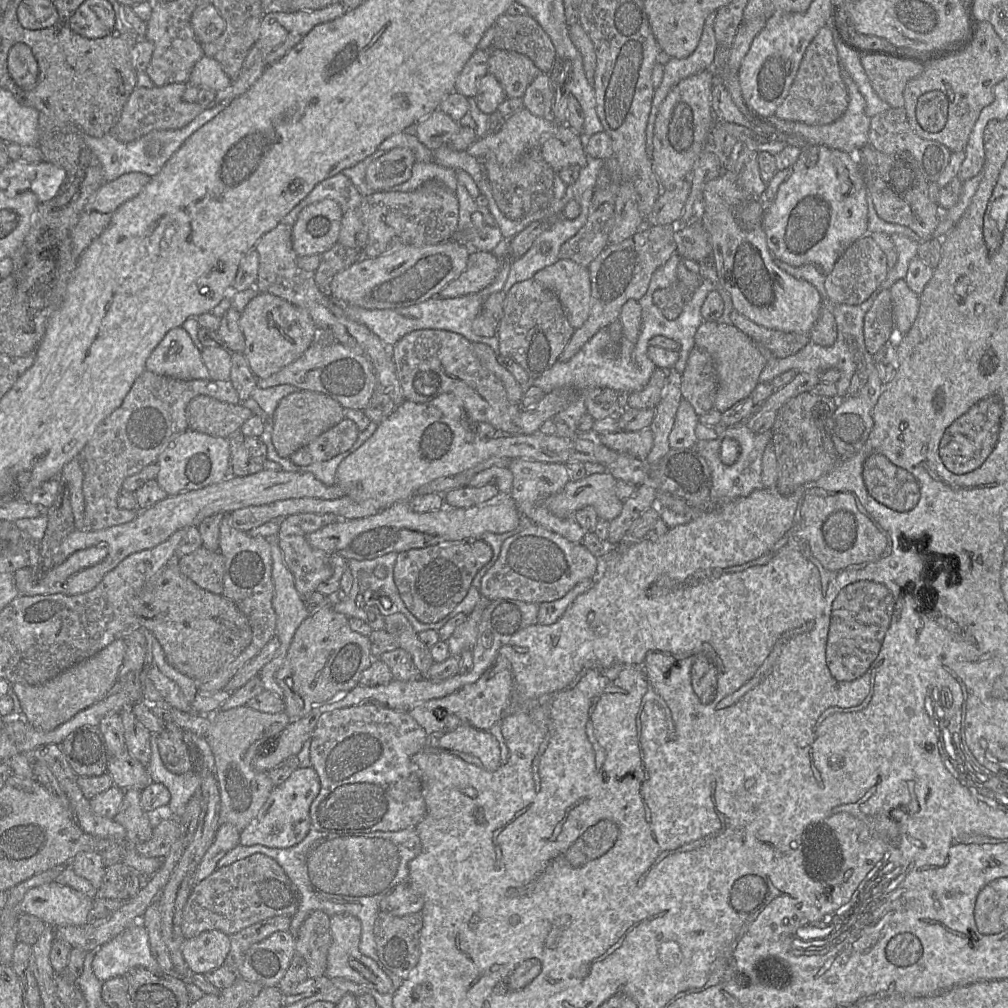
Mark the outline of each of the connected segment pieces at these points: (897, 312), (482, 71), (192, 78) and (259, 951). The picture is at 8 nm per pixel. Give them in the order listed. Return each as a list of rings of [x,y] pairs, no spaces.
[[[904,279],[897,280],[890,288],[895,332],[906,334],[915,322],[919,311],[919,295],[913,292]]]
[[[476,49],[455,83],[455,91],[465,97],[475,97],[480,79],[488,73],[491,50]]]
[[[203,56],[192,68],[187,84],[219,92],[229,86],[230,79],[215,59]]]
[[[278,931],[252,945],[237,969],[240,978],[265,987],[278,986],[296,953],[295,937]]]

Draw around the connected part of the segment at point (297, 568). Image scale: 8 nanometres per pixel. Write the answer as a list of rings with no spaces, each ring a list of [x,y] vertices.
[[[302,513],[287,516],[280,520],[277,525],[277,533],[274,538],[278,541],[282,550],[285,565],[293,575],[295,588],[304,599],[316,592],[317,587],[329,579],[333,573],[329,564],[330,555],[322,550],[313,548],[308,543],[307,536],[337,519],[340,518],[334,514]]]

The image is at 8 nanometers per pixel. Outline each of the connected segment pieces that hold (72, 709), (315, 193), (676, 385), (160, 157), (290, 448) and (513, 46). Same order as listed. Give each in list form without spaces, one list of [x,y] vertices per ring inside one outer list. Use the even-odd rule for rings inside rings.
[[[117,639],[92,657],[64,670],[44,684],[13,683],[11,688],[19,700],[23,718],[38,730],[51,731],[91,706],[117,682],[124,653],[125,640]]]
[[[338,173],[320,183],[296,205],[280,222],[293,227],[299,213],[307,206],[325,199],[336,201],[344,213],[358,209],[362,195],[343,173]]]
[[[673,367],[668,370],[668,384],[662,399],[655,408],[654,418],[649,427],[653,432],[654,442],[651,451],[645,458],[648,463],[658,462],[670,450],[669,434],[681,400],[681,374]]]
[[[214,106],[206,107],[190,123],[180,129],[154,130],[137,140],[127,143],[118,141],[111,134],[99,138],[83,134],[82,137],[87,147],[98,159],[105,182],[112,182],[127,173],[142,173],[152,178],[160,172],[165,163],[191,134],[216,116],[216,114],[213,114],[214,112]]]
[[[299,390],[280,400],[272,415],[272,444],[277,454],[289,458],[325,431],[345,418],[344,408],[336,400],[322,393]]]
[[[501,15],[493,24],[492,49],[513,51],[528,57],[544,74],[556,60],[555,47],[538,22],[530,15]]]

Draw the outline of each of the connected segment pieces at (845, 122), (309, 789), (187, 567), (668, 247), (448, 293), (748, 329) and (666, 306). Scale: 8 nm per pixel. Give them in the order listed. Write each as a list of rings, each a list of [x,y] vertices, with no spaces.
[[[840,61],[840,72],[848,93],[848,106],[845,112],[843,113],[843,115],[836,121],[826,125],[807,125],[801,122],[791,122],[791,121],[781,120],[775,116],[769,118],[762,118],[757,114],[755,114],[754,112],[752,112],[748,107],[747,110],[749,112],[749,121],[752,123],[752,125],[756,125],[753,119],[758,121],[761,120],[768,121],[770,124],[774,125],[779,131],[786,134],[785,143],[789,145],[797,146],[800,148],[809,147],[810,145],[824,145],[832,149],[838,149],[844,152],[848,152],[849,154],[855,155],[861,148],[869,144],[869,130],[870,130],[871,118],[868,117],[865,112],[866,109],[865,98],[859,91],[857,84],[854,82],[850,74],[841,66],[841,61]]]
[[[312,767],[295,770],[284,783],[272,790],[258,814],[240,832],[239,844],[289,848],[300,843],[312,829],[310,807],[319,794],[320,787],[319,777]]]
[[[199,547],[190,554],[179,557],[178,565],[182,574],[200,588],[222,595],[225,564],[219,551]]]
[[[675,225],[643,226],[632,237],[607,247],[588,266],[591,281],[590,312],[585,323],[575,329],[558,358],[568,361],[600,329],[619,319],[622,306],[630,299],[641,299],[649,287],[654,272],[676,253]]]
[[[471,251],[460,275],[439,293],[442,298],[456,298],[479,292],[496,278],[501,262],[492,252]]]
[[[735,309],[730,313],[729,323],[747,335],[759,347],[768,349],[776,358],[780,359],[796,354],[810,341],[809,335],[806,334],[783,332],[759,326],[739,314]]]
[[[680,261],[677,266],[677,281],[668,288],[655,291],[653,302],[665,318],[674,320],[679,317],[684,305],[703,281],[700,274],[689,271]]]

